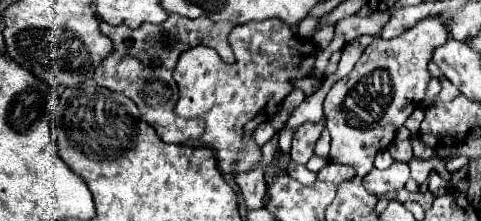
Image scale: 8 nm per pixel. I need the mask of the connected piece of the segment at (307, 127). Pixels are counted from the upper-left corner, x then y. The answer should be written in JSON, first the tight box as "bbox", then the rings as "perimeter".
{"bbox":[291,118,325,164],"perimeter":[[[325,118],[319,122],[305,122],[299,128],[295,128],[291,160],[295,160],[297,164],[307,164],[309,158],[313,156],[315,142],[319,140],[323,130],[325,130]]]}

